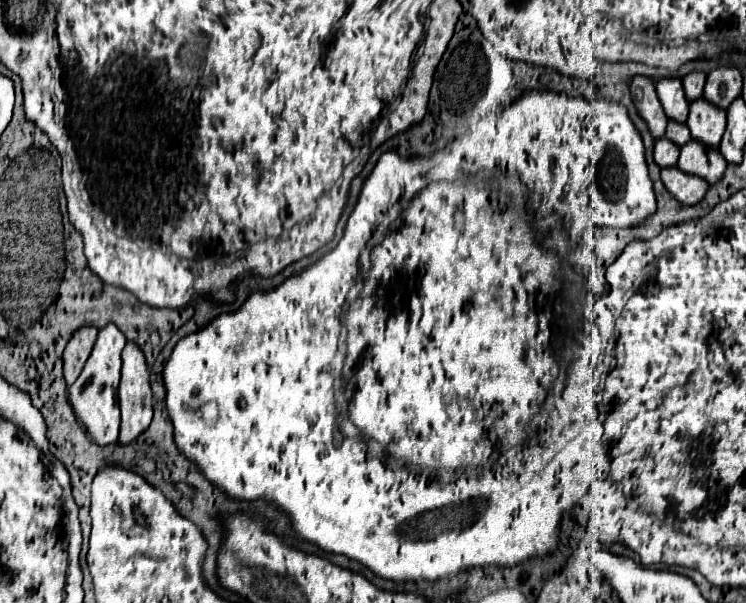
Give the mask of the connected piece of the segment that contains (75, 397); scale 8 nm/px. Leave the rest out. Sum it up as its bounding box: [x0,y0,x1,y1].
[68,324,126,446]

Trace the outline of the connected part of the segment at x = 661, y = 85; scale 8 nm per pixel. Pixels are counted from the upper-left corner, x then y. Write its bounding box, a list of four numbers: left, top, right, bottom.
[656,78,688,120]

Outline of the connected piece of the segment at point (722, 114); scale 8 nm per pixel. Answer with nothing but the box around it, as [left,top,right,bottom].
[686,96,726,146]

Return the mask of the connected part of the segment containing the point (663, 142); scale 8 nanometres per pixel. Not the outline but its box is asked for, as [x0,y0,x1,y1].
[654,136,680,168]

